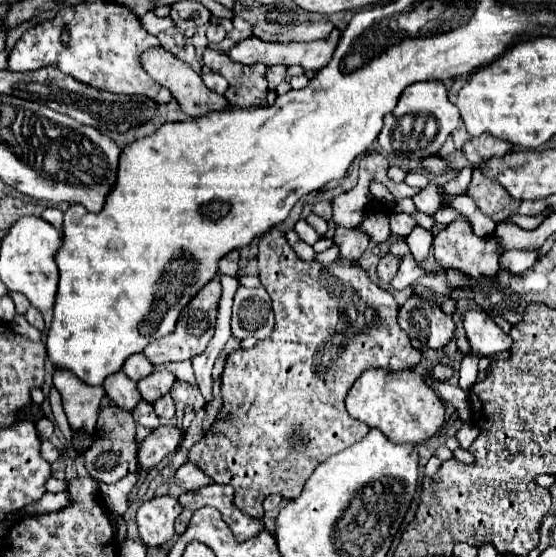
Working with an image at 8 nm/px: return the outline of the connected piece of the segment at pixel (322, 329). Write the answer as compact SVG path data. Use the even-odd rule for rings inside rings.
M266 231L262 237L260 237L260 251L258 251L258 269L260 269L260 283L264 285L264 289L268 291L268 295L272 297L272 309L274 309L274 317L276 317L276 325L274 325L274 331L268 339L262 339L258 341L254 347L250 349L236 349L232 351L228 357L226 357L226 363L224 363L224 373L222 373L222 385L220 385L220 391L222 391L222 407L218 409L218 415L216 415L216 421L212 423L212 427L206 431L206 435L188 451L188 459L190 463L194 463L200 471L204 471L214 483L228 483L234 487L234 505L254 517L254 519L262 519L264 515L264 509L262 509L262 501L272 495L272 493L280 493L282 497L286 499L296 499L302 491L302 485L308 481L308 477L314 473L314 469L326 461L330 455L334 453L340 453L342 449L358 443L366 433L368 433L368 427L362 423L362 421L354 421L346 407L344 407L344 399L352 387L352 383L358 379L358 375L370 367L384 367L384 369L390 369L390 371L400 371L400 369L406 369L406 367L416 367L422 359L422 351L420 349L414 349L412 343L410 343L410 337L400 329L398 325L398 303L396 299L392 297L392 293L388 289L382 289L378 287L370 277L368 273L356 265L354 261L348 261L348 259L342 259L338 257L332 265L324 267L320 265L318 261L302 261L294 249L290 247L290 243L286 241L284 233L282 231Z

